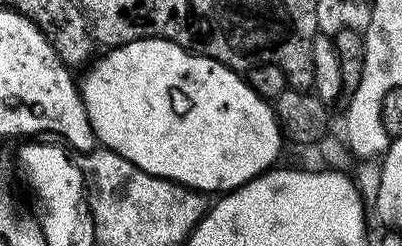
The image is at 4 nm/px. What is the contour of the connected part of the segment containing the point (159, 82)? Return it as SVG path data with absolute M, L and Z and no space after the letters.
M137 40L109 49L105 54L85 69L86 77L80 80L88 122L101 147L128 158L128 162L148 174L175 180L201 194L232 192L279 163L284 137L271 101L252 90L235 69L187 52L171 40Z

